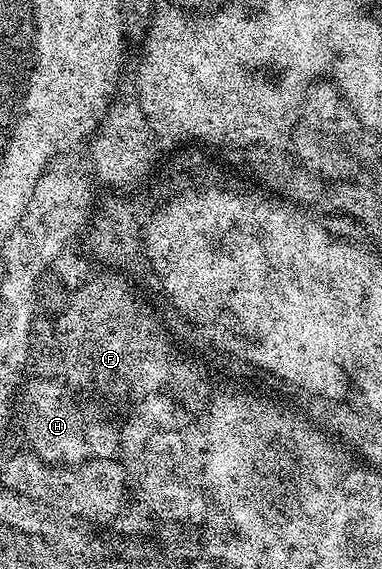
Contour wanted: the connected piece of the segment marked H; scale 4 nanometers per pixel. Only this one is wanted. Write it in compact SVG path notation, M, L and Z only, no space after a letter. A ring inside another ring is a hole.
M35 377L26 382L25 393L26 389L29 411L27 437L32 452L50 465L79 465L88 460L92 451L87 442L88 430L83 429L83 413L75 402L76 394L54 377Z

